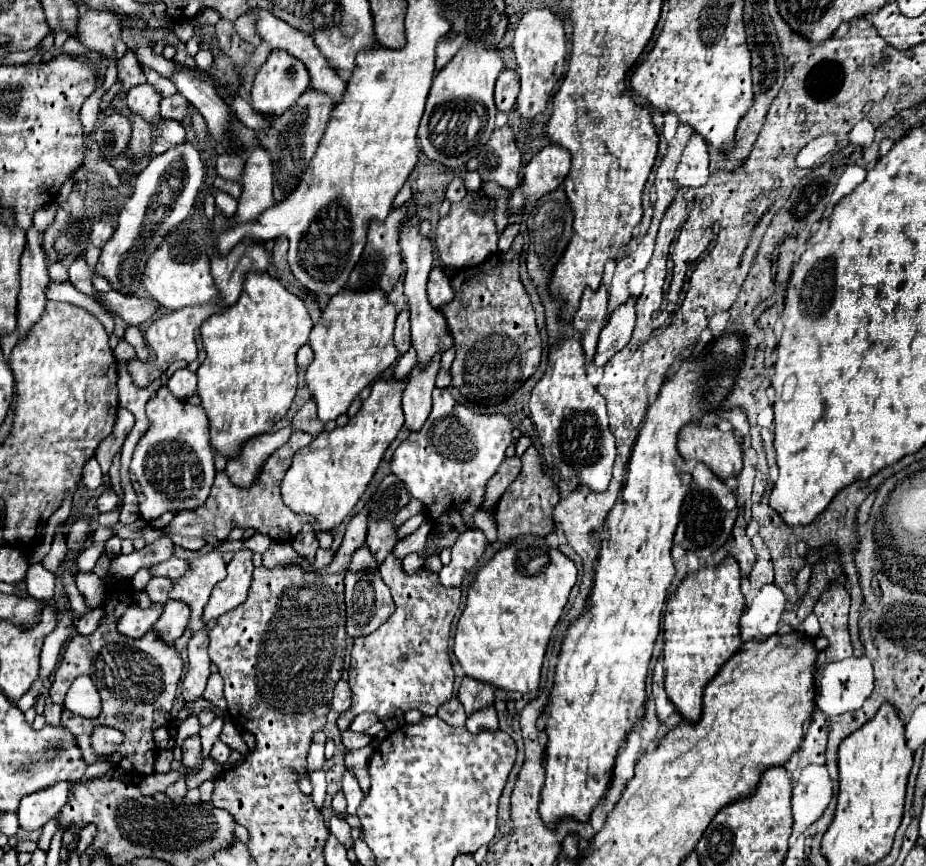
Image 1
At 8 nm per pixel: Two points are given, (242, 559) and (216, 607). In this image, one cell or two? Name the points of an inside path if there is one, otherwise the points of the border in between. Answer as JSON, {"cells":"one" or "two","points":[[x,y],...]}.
{"cells":"one","points":[[233,584]]}

